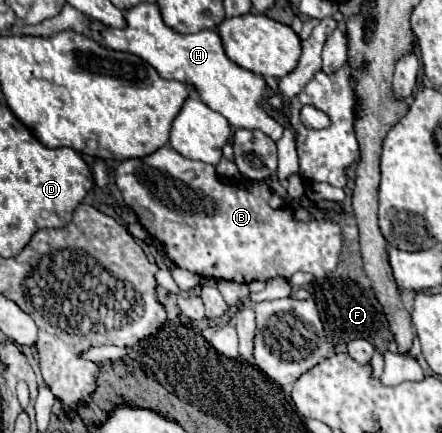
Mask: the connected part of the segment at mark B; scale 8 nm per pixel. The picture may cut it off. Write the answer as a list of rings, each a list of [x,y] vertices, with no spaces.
[[[164,146],[144,158],[124,160],[116,168],[116,186],[122,192],[124,202],[136,212],[140,224],[164,244],[170,260],[198,276],[244,284],[250,284],[252,280],[270,280],[276,276],[290,280],[294,272],[308,272],[314,278],[324,278],[334,272],[338,264],[342,236],[340,226],[332,218],[316,218],[308,224],[296,222],[290,208],[274,210],[268,206],[268,198],[272,194],[268,186],[258,186],[256,182],[250,188],[224,184],[218,180],[214,166],[188,160],[170,146]]]

